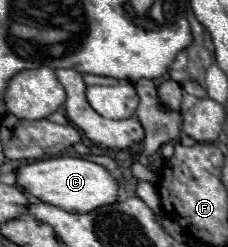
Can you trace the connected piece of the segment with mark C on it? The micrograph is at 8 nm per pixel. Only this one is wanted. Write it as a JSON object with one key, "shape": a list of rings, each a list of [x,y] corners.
{"shape":[[[60,156],[36,160],[16,170],[16,184],[26,188],[28,196],[34,196],[46,204],[54,204],[68,212],[92,212],[98,206],[112,204],[118,194],[118,182],[96,162],[79,156]]]}

